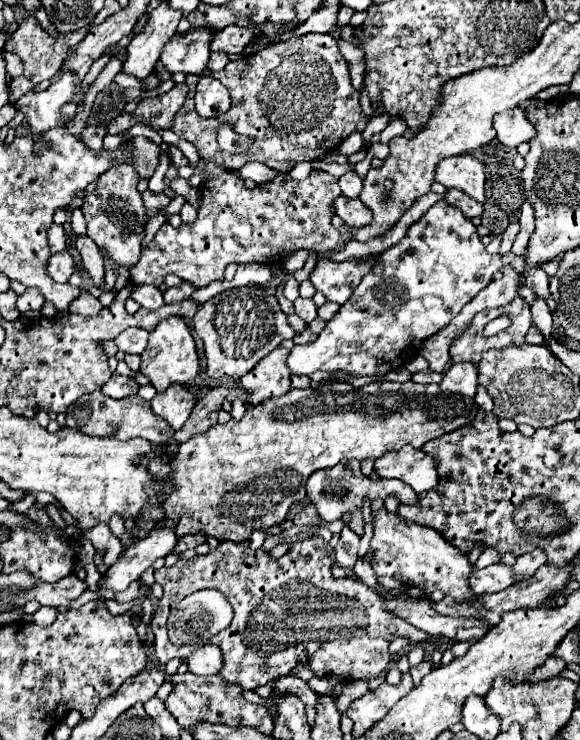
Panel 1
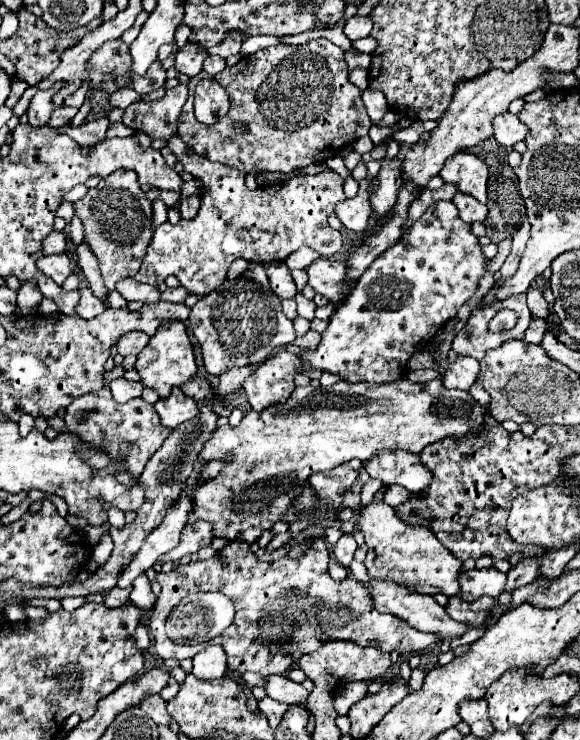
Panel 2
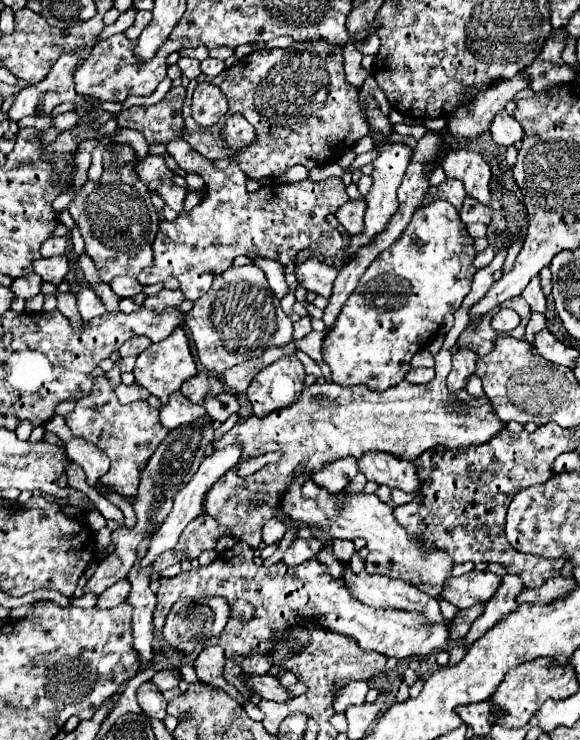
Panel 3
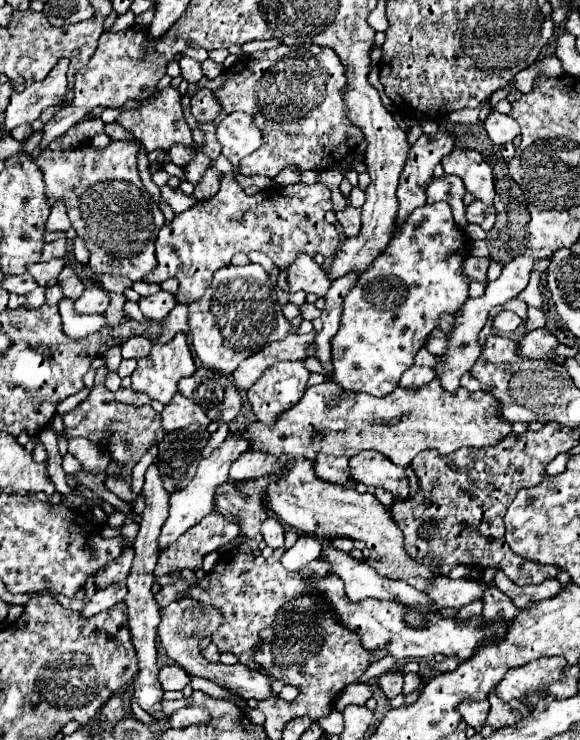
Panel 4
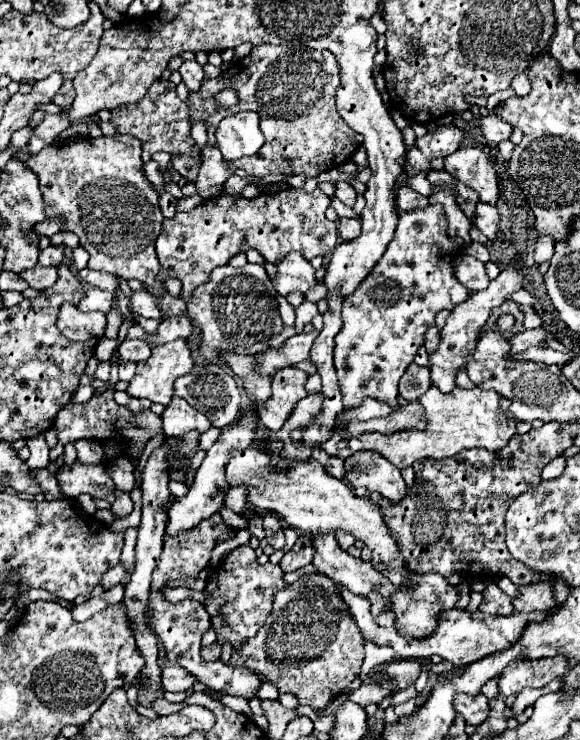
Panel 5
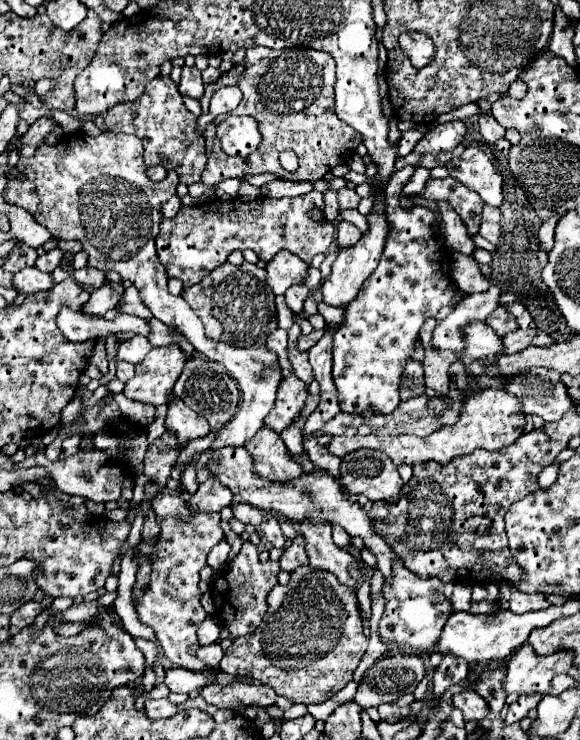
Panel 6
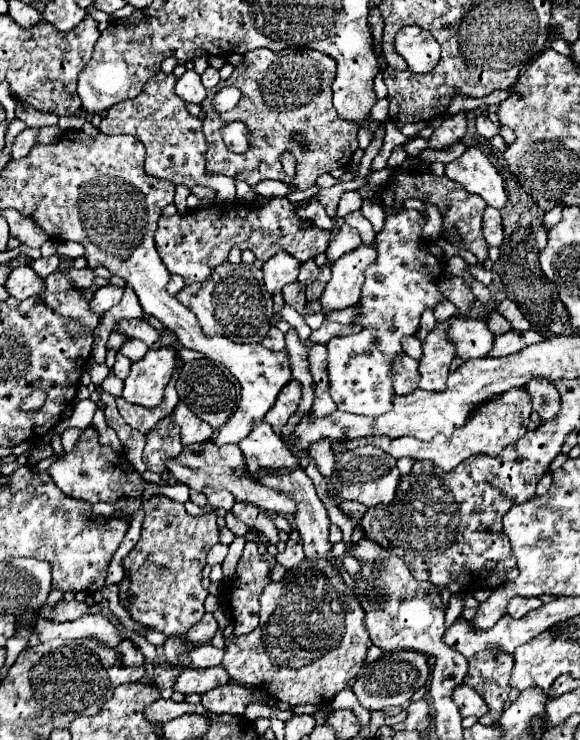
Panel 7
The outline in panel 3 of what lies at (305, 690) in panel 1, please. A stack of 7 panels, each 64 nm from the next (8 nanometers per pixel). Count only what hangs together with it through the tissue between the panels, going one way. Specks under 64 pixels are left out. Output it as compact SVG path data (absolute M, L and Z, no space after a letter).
M272 674L266 676L244 676L246 684L250 688L252 694L260 694L266 700L274 700L274 702L288 702L292 700L290 692L286 686L280 684L280 680Z

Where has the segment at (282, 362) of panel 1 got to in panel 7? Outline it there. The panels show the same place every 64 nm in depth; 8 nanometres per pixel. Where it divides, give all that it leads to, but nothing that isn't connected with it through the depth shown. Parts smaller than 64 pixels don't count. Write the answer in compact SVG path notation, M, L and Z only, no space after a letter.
M290 380L288 388L280 390L280 396L272 408L272 412L268 412L268 416L264 418L276 434L280 434L282 426L290 420L290 416L298 410L298 404L302 400L302 392L300 392L300 382Z

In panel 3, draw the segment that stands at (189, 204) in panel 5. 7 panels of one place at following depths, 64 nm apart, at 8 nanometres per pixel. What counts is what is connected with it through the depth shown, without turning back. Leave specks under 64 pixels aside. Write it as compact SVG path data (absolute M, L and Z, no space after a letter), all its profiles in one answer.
M162 184L158 188L158 193L168 206L172 206L172 210L176 210L176 212L182 210L186 197L185 189L175 184Z

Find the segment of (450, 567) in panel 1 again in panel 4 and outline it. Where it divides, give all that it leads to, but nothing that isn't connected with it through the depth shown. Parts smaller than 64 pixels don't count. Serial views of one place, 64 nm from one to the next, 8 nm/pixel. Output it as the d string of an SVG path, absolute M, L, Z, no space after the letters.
M244 452L230 468L230 478L234 480L250 480L260 478L266 474L278 474L280 468L288 468L288 474L282 476L278 484L272 484L266 488L268 508L274 510L280 520L292 528L296 528L302 534L316 534L318 538L354 538L364 540L370 556L366 558L366 564L374 568L380 576L388 576L394 580L404 580L410 586L418 590L426 590L432 578L440 576L440 566L416 562L406 554L404 548L404 534L400 532L398 524L392 520L386 506L382 506L374 494L358 494L356 488L326 484L314 474L314 462L306 458L294 458L294 456L272 456L264 452Z

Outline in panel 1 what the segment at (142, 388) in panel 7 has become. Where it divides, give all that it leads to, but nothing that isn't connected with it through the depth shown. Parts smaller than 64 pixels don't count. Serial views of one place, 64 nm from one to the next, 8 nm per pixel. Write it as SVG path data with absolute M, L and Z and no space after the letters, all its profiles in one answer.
M170 316L166 320L158 322L158 328L154 328L150 332L148 348L142 352L140 358L142 358L140 372L144 372L150 378L150 384L158 392L164 392L174 382L176 384L188 384L200 372L200 358L198 358L196 342L192 338L190 326L180 316Z

